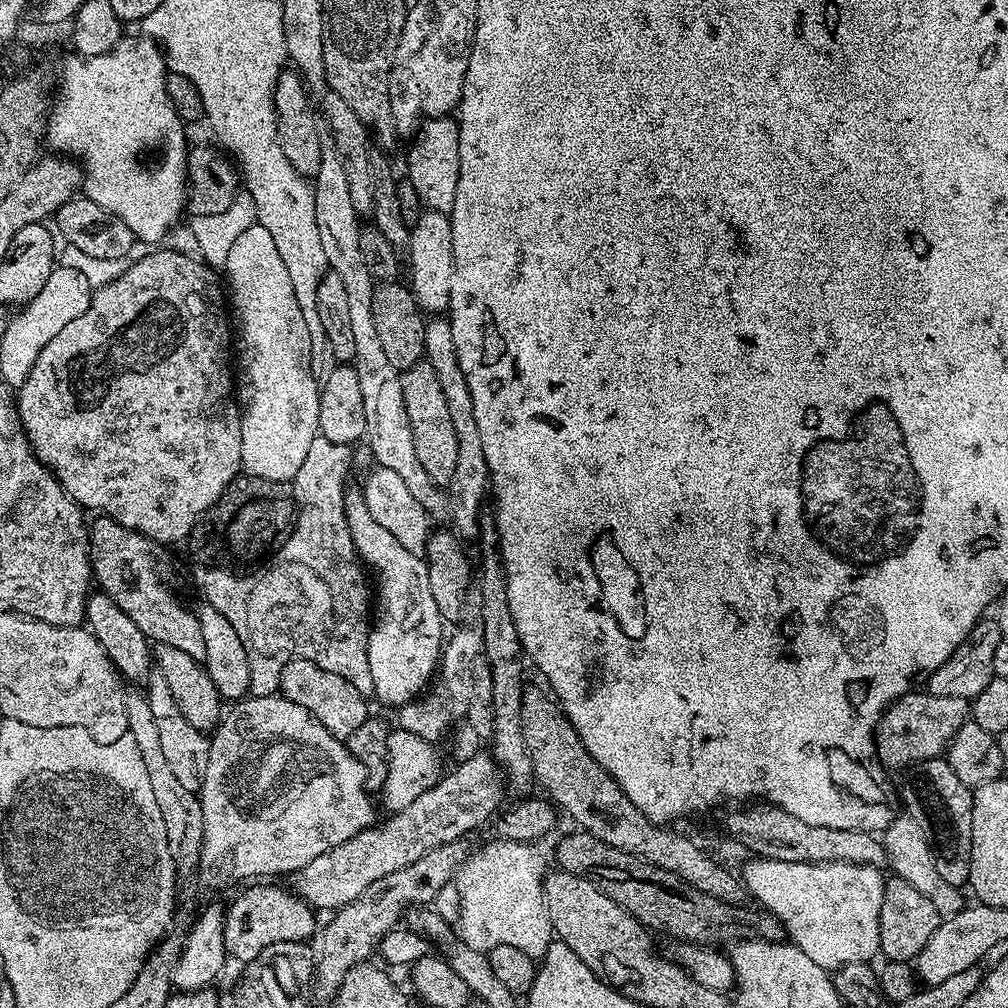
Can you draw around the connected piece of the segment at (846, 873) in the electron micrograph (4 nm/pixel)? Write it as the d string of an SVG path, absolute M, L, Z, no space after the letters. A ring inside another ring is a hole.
M763 858L749 859L742 871L744 887L756 895L765 913L776 917L788 931L787 939L798 945L802 951L818 962L818 966L829 970L841 968L844 964L859 964L871 961L872 955L880 952L880 915L882 894L886 876L879 867L871 864L807 864L806 862L778 862Z

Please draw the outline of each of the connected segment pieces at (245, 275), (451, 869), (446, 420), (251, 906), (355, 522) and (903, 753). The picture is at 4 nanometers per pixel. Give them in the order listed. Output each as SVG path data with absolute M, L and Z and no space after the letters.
M254 223L250 230L245 230L236 239L223 271L228 275L226 288L230 293L231 311L235 319L236 316L240 319L238 340L244 343L244 388L248 391L248 401L243 401L240 418L242 468L250 476L291 482L310 450L310 442L314 442L320 431L320 384L311 373L310 330L306 326L306 318L302 318L302 306L298 306L298 298L294 298L290 273L278 255L278 246L274 246L274 238L266 231L266 226Z
M464 840L440 844L434 850L422 854L418 862L394 874L386 874L371 888L367 888L354 902L344 905L324 928L324 941L318 948L318 959L314 964L314 996L320 1000L335 1001L336 991L340 989L346 975L354 966L373 959L378 945L385 934L392 931L405 919L413 906L428 906L447 883L455 881L460 865L466 859Z
M421 362L412 368L403 369L400 381L402 398L406 402L406 416L410 418L410 430L414 434L414 450L418 453L418 462L422 462L422 470L426 470L426 474L430 474L436 484L447 486L450 478L454 478L454 469L458 462L458 434L454 434L454 421L450 419L442 386L438 386L438 374L434 374L434 366Z
M256 882L248 888L232 905L227 905L224 915L224 937L226 950L234 961L247 962L258 958L266 946L278 942L308 942L316 928L316 916L311 904L295 891L279 888L276 882Z
M349 487L344 494L344 509L346 510L346 522L350 526L350 534L352 541L356 547L356 555L362 561L365 569L369 573L376 575L376 584L374 580L374 619L371 621L371 632L369 634L369 662L370 662L370 678L373 679L373 690L375 699L380 699L384 704L393 704L399 706L401 704L411 704L413 700L417 699L425 691L424 687L428 684L428 679L435 677L438 672L438 665L440 663L440 654L442 645L446 639L445 621L440 618L440 611L438 605L434 602L434 593L430 590L430 574L428 573L427 563L421 557L410 554L410 550L406 550L406 546L402 546L398 542L398 538L394 538L394 534L390 534L390 530L384 529L380 523L374 522L374 517L370 514L370 509L366 507L366 498L363 491L359 487Z
M913 690L888 705L876 723L876 754L885 769L901 764L917 764L920 760L935 760L947 753L958 730L970 720L970 702L966 698L938 698L927 690Z

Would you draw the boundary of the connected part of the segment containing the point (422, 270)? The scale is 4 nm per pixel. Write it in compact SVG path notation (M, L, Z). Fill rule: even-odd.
M425 210L418 218L418 222L411 225L411 230L410 246L406 250L409 276L407 279L410 281L416 305L425 314L447 313L450 278L454 278L454 242L452 241L451 219L445 213Z

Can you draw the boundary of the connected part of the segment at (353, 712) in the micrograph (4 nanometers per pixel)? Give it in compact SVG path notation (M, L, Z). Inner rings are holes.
M290 661L281 672L278 692L290 702L298 702L298 706L306 706L306 710L310 710L310 714L314 714L314 718L318 718L318 722L322 722L322 726L330 730L330 734L341 738L354 734L354 730L358 730L358 726L362 726L362 722L366 722L370 715L369 701L362 693L359 693L346 678L329 670L322 670L314 661Z

